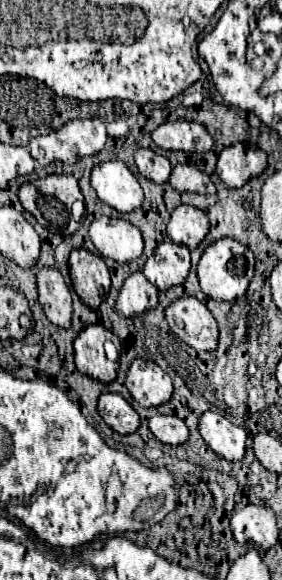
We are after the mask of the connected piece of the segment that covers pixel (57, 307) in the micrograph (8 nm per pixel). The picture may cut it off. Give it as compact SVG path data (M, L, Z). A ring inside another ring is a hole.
M42 268L36 276L40 304L48 320L58 328L72 326L72 298L58 268Z

